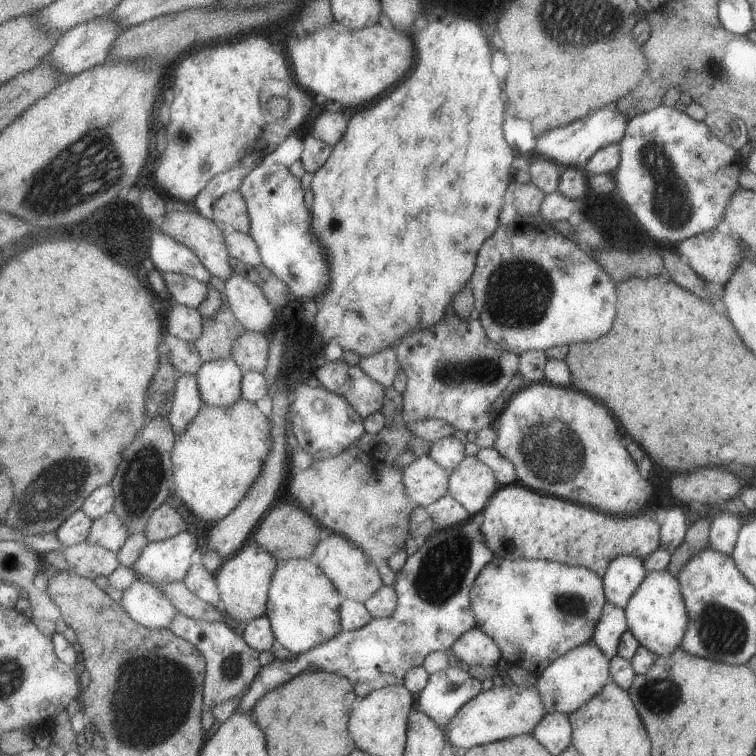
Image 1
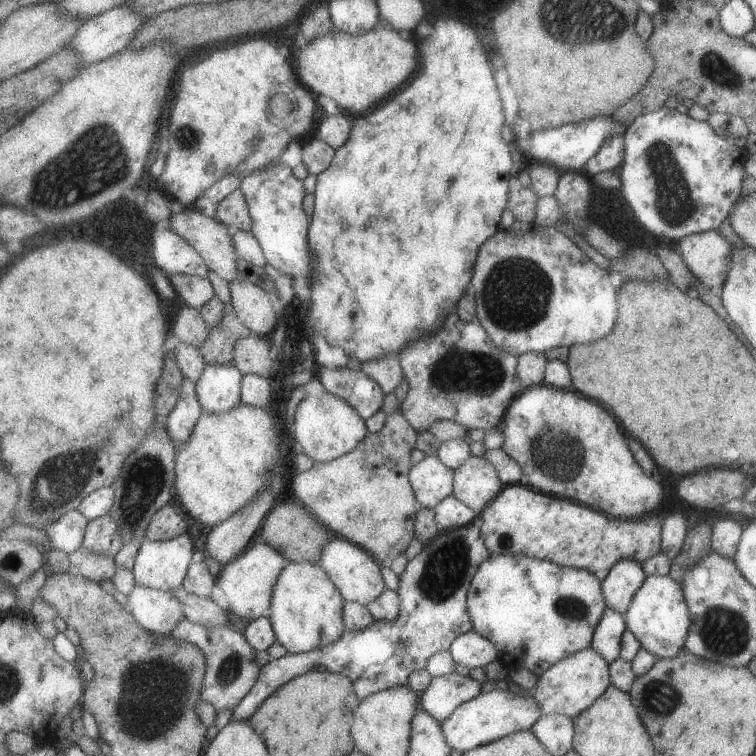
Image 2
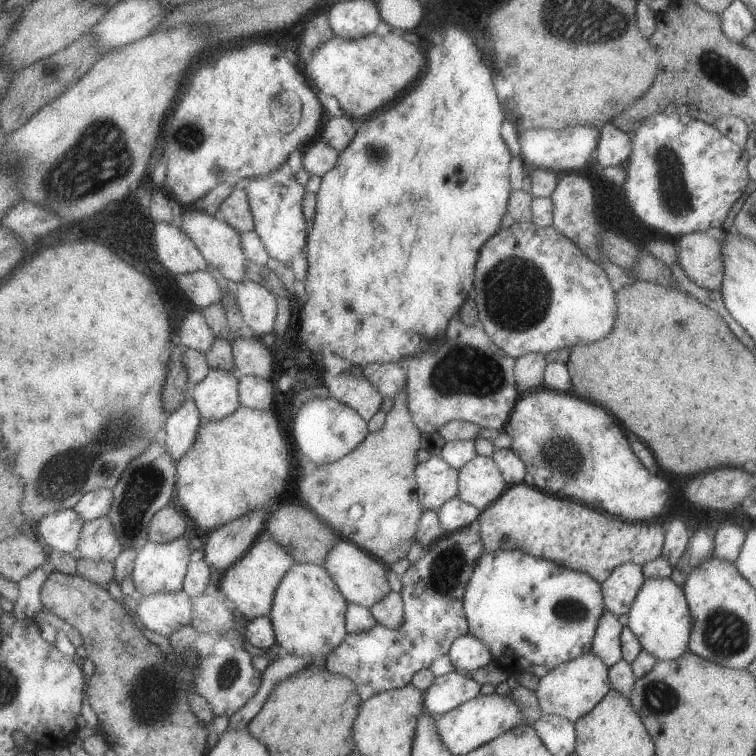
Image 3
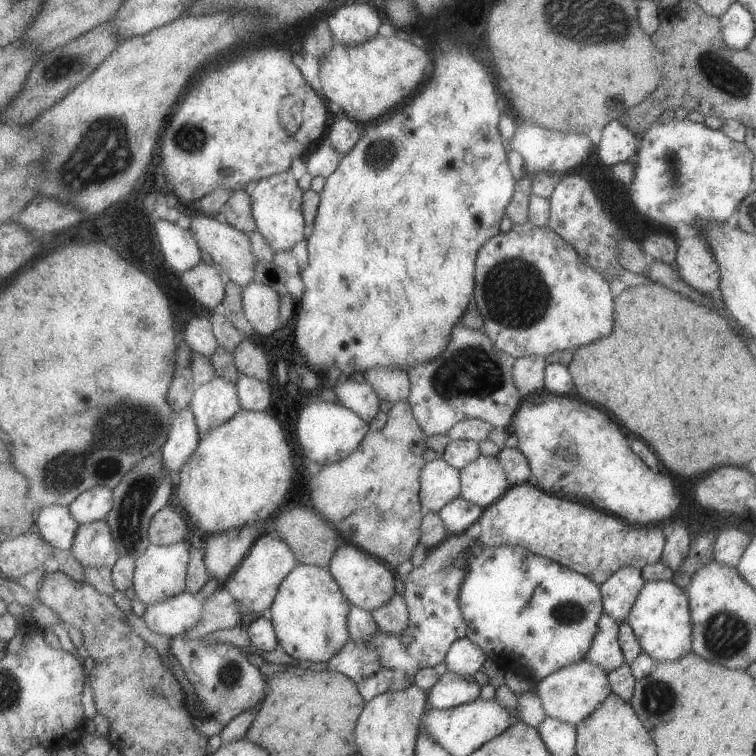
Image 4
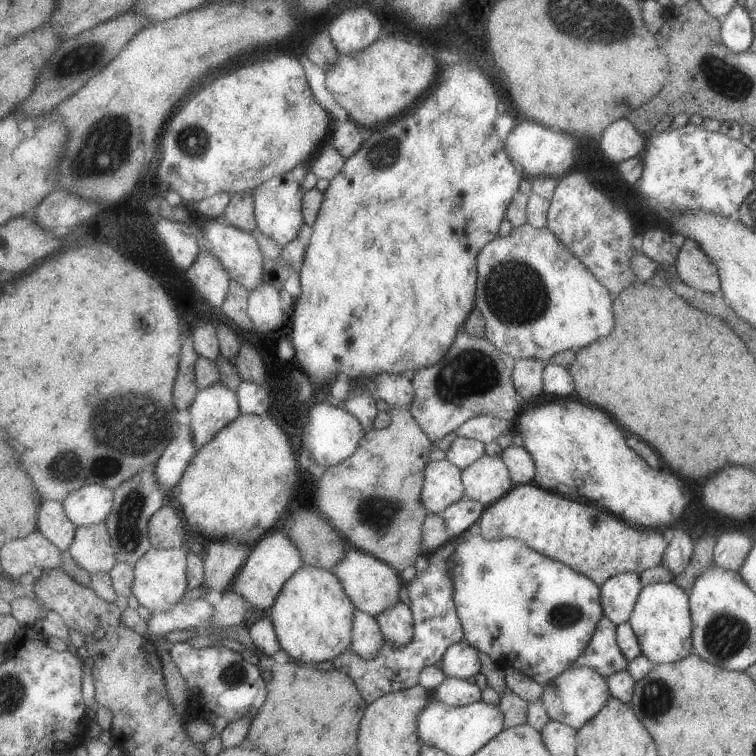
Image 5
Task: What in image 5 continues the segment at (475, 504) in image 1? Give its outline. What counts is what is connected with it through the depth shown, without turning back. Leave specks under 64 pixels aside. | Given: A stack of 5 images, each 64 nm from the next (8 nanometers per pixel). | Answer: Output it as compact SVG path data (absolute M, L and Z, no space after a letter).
M483 455L463 469L463 488L471 500L490 505L514 486L502 457Z

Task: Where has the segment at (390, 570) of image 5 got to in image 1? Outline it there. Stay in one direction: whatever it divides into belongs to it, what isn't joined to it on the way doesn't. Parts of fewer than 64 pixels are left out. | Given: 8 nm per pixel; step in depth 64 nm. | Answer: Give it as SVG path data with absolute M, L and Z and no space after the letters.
M334 531L329 538L324 538L317 546L317 550L315 550L315 554L310 558L310 561L319 565L327 573L331 582L347 599L366 603L383 588L381 574L379 574L375 562L371 560L371 556L339 532Z

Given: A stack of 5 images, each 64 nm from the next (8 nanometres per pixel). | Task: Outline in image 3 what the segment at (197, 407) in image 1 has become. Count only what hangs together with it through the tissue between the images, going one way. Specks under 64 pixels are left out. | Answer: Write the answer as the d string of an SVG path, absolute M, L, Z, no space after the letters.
M189 395L187 402L167 418L167 436L164 443L167 452L175 460L175 464L181 462L181 458L195 446L199 425L201 422L201 412L195 404L193 397Z

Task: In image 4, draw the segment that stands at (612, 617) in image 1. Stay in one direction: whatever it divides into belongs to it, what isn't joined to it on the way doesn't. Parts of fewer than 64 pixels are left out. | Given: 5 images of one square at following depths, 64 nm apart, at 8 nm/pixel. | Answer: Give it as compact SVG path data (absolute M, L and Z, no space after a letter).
M601 613L589 650L583 658L593 664L599 664L599 668L603 668L605 674L625 663L618 643L618 628L618 622Z

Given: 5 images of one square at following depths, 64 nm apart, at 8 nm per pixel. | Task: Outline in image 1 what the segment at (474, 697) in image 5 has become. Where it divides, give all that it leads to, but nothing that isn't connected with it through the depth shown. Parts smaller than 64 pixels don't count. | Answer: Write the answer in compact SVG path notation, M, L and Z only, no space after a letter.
M453 661L448 668L430 676L427 688L417 696L417 707L447 733L463 704L480 692L481 681L472 677L466 667Z

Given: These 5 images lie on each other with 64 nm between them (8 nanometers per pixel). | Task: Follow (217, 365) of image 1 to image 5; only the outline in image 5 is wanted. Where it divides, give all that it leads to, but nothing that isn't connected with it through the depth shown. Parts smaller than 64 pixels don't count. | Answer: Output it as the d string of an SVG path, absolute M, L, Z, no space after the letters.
M222 382L200 389L189 411L197 452L243 414L238 392L223 386Z

